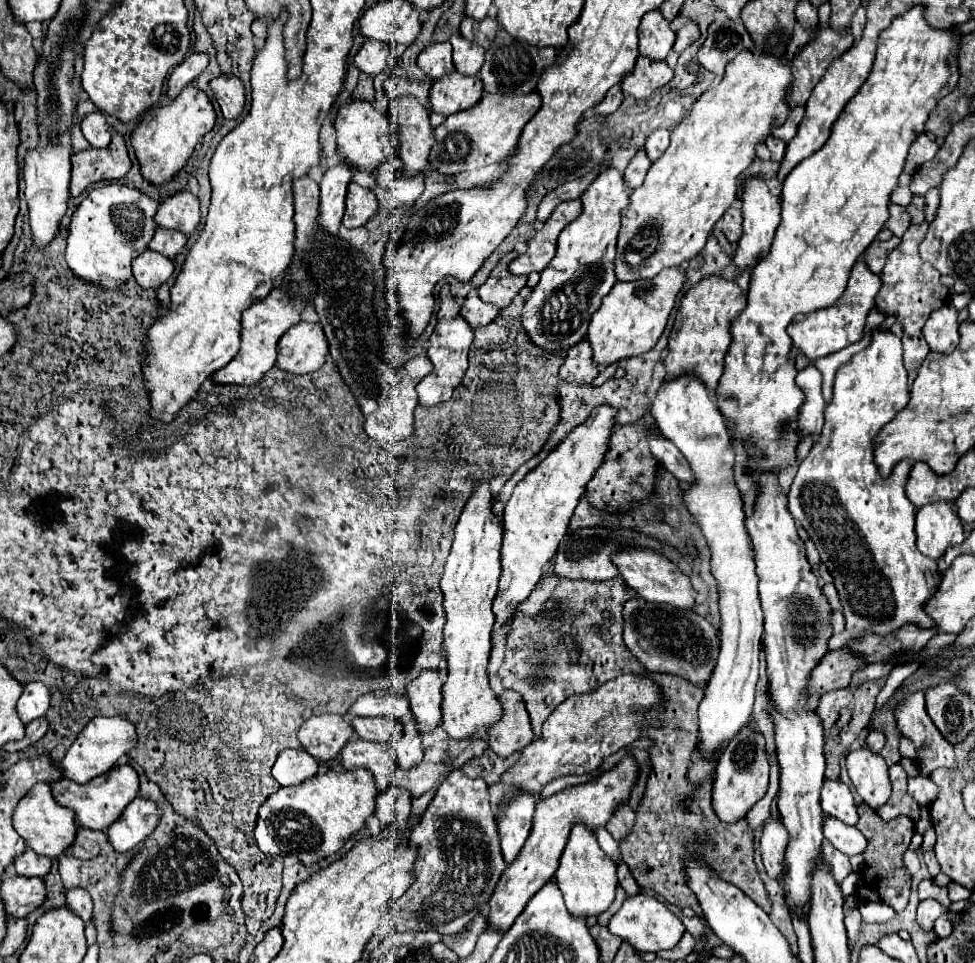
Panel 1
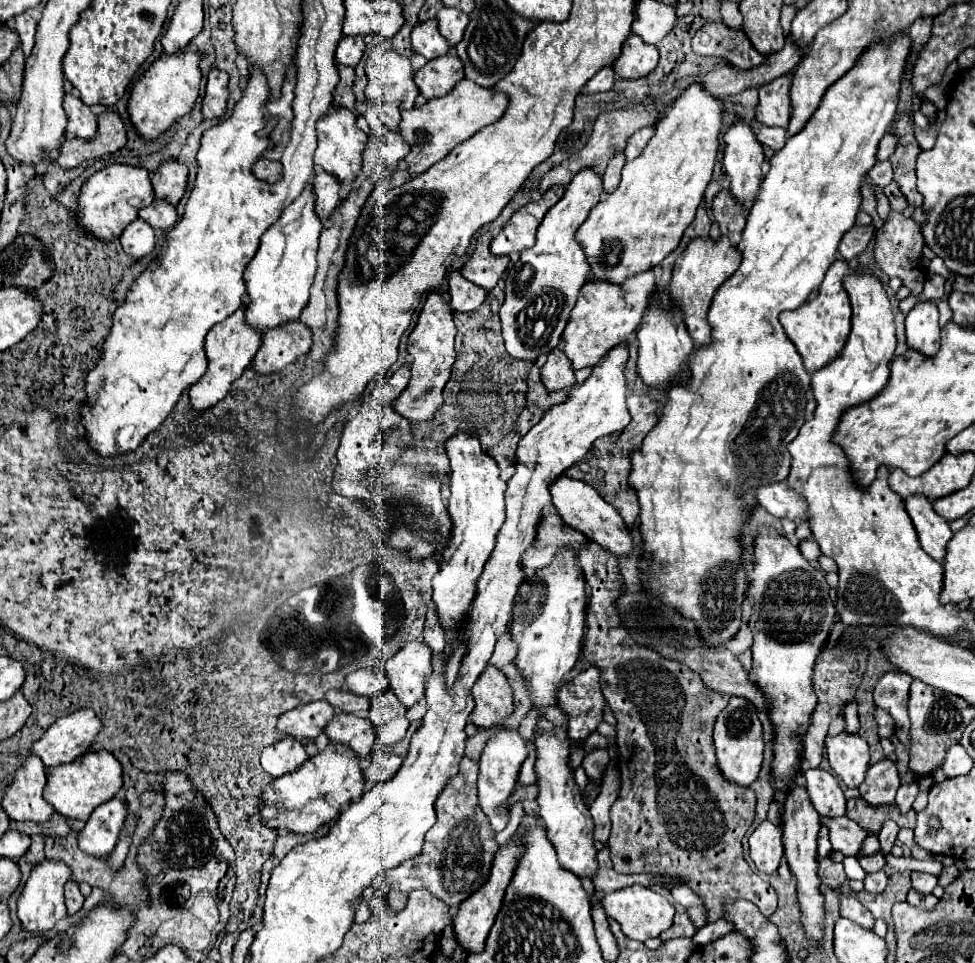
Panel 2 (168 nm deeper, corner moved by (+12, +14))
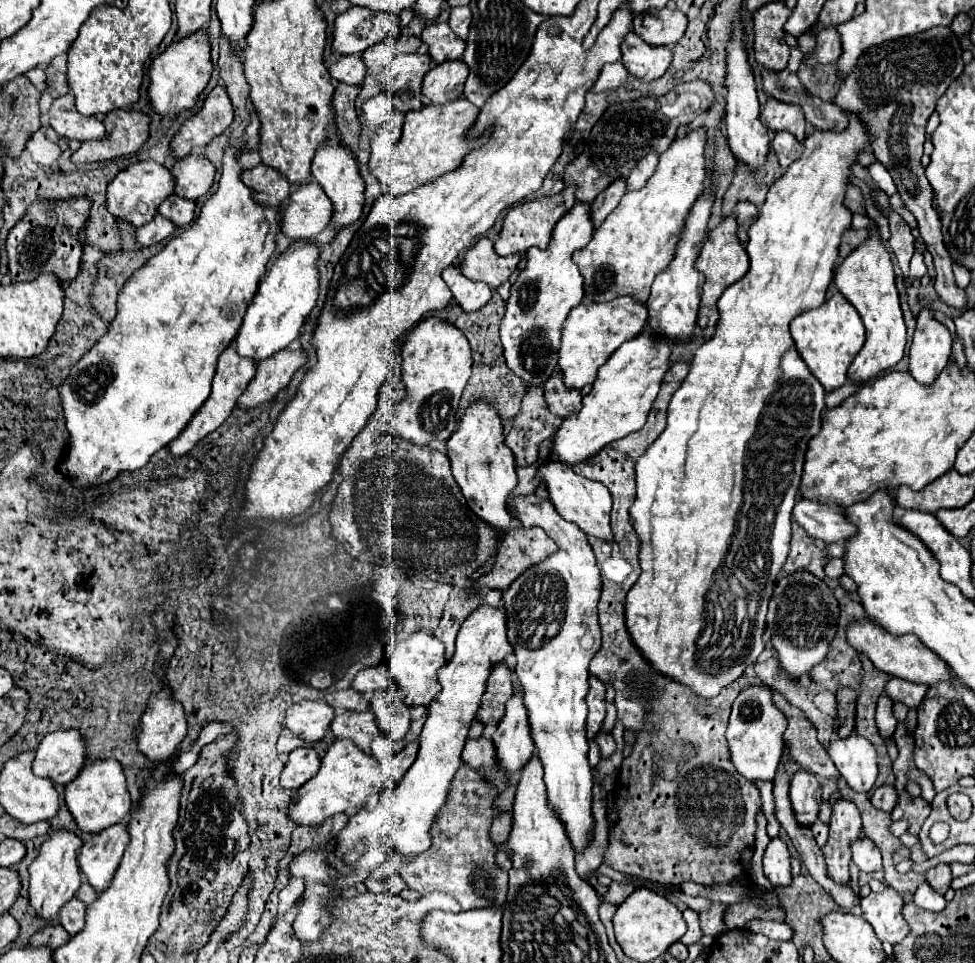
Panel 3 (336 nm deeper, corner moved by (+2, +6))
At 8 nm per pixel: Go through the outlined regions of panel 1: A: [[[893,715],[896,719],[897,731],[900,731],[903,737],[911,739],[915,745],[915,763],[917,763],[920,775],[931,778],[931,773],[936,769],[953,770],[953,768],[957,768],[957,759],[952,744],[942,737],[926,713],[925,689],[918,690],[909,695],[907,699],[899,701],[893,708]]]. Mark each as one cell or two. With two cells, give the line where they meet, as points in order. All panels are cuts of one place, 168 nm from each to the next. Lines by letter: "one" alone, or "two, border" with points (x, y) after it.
A: one

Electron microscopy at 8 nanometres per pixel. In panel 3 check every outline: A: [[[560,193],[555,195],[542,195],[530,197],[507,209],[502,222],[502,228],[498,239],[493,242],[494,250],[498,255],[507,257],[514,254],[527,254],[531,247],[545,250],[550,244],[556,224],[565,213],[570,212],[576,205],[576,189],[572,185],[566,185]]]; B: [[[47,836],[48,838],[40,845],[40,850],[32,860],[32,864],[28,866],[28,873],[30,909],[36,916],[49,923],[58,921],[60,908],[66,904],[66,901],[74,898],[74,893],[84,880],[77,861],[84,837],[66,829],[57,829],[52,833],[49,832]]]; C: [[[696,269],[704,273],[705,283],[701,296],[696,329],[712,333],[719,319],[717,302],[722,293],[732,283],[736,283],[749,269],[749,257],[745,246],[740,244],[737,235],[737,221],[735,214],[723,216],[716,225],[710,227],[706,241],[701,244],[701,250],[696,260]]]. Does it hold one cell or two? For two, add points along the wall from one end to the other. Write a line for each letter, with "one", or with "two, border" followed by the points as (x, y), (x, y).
A: one
B: one
C: one

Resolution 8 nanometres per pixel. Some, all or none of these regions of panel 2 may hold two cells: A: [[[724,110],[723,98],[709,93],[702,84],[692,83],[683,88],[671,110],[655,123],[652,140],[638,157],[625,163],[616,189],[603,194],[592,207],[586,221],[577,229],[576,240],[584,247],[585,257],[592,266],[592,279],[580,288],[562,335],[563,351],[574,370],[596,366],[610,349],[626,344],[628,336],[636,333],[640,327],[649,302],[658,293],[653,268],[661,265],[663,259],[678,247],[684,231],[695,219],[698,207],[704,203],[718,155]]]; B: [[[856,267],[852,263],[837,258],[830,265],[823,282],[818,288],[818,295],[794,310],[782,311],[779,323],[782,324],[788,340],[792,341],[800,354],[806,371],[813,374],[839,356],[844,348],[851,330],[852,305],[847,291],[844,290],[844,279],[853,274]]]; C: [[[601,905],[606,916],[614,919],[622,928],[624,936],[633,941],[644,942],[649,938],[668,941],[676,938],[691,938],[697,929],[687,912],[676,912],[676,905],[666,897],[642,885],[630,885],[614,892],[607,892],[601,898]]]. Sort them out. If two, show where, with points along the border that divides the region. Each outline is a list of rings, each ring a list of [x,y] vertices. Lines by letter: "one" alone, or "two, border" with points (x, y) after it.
A: two, border (652, 269), (634, 274), (621, 283), (592, 279)
B: one
C: two, border (675, 911), (671, 924), (659, 937)

